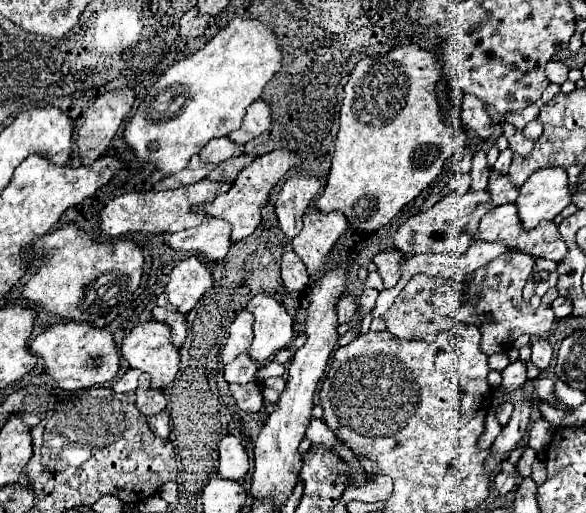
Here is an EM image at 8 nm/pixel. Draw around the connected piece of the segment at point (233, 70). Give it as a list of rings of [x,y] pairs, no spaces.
[[[234,18],[204,48],[164,72],[164,76],[148,90],[132,120],[126,124],[124,140],[134,150],[134,156],[146,164],[154,164],[154,172],[158,172],[160,176],[180,172],[182,168],[186,168],[190,158],[204,148],[206,142],[218,136],[228,136],[242,126],[246,108],[262,96],[264,86],[272,80],[280,66],[282,52],[274,30],[256,18]]]

